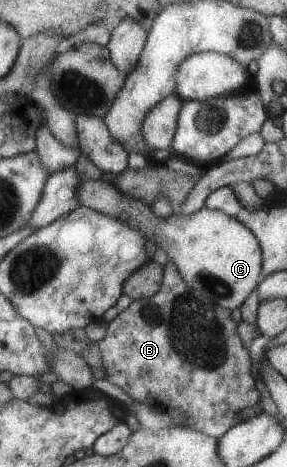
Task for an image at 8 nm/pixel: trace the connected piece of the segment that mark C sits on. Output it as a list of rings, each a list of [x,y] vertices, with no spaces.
[[[103,178],[82,181],[75,194],[82,206],[105,216],[117,216],[137,228],[146,241],[153,240],[173,260],[185,283],[213,306],[232,312],[240,308],[247,296],[263,281],[263,254],[257,238],[245,224],[222,211],[204,207],[189,216],[173,213],[169,218],[159,218],[151,212],[151,205],[127,196]]]

